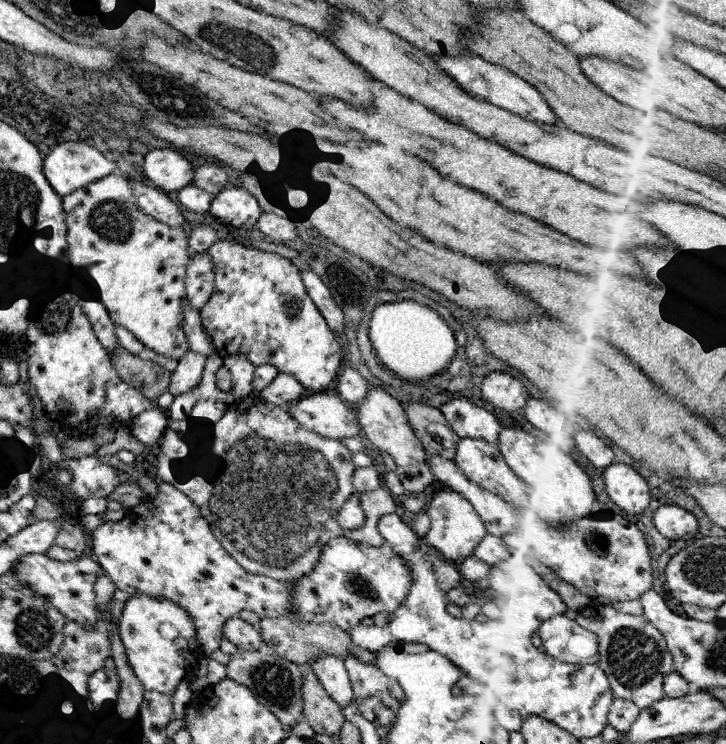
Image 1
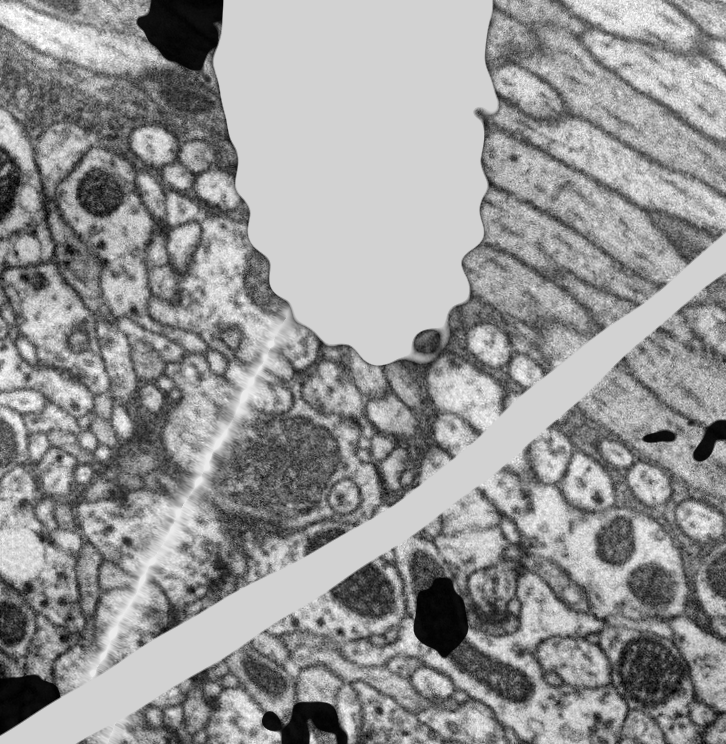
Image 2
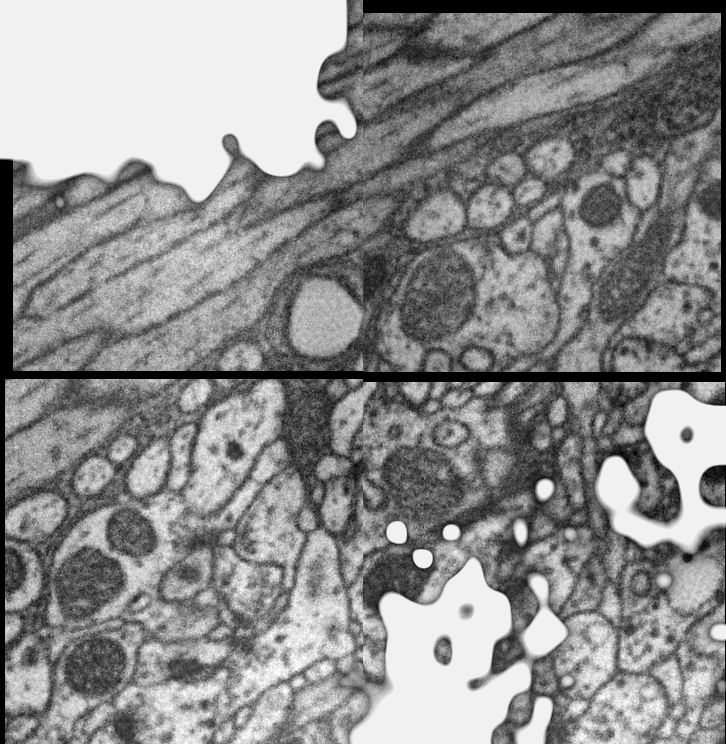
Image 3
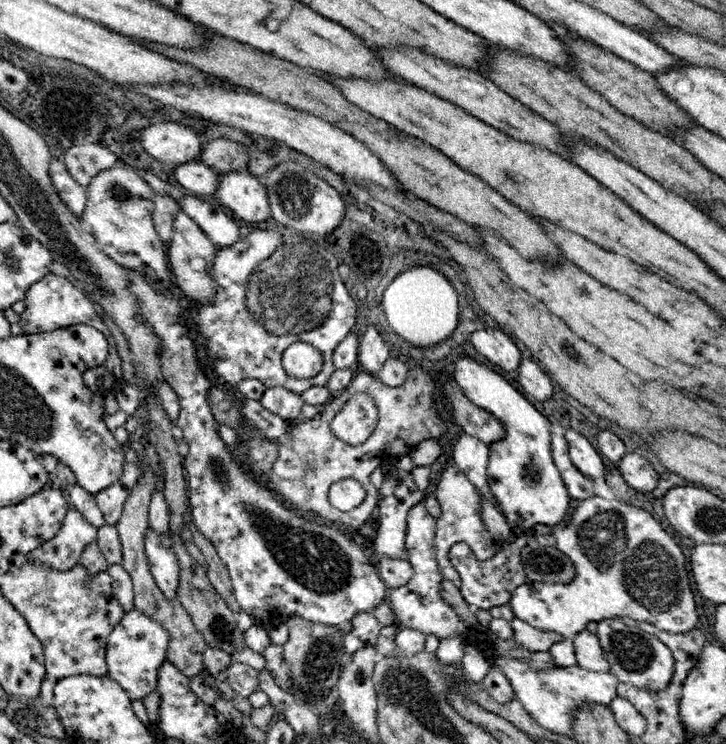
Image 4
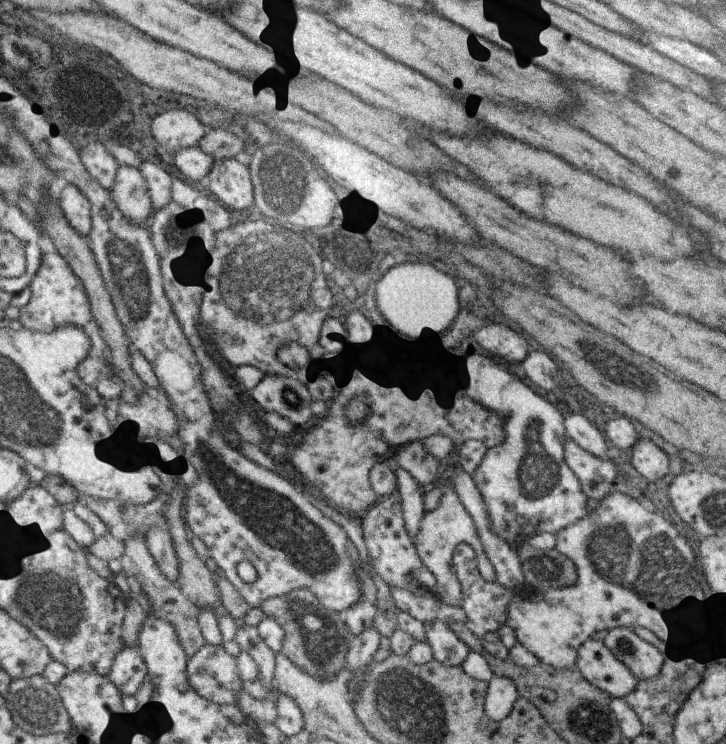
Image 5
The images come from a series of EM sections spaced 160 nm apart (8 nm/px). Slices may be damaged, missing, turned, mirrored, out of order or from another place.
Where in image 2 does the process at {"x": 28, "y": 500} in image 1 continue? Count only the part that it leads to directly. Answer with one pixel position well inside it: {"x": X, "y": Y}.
{"x": 2, "y": 525}

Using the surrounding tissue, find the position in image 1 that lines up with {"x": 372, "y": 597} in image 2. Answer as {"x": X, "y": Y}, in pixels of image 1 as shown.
{"x": 359, "y": 589}

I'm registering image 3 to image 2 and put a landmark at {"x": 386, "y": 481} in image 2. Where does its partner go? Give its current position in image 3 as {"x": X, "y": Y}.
{"x": 338, "y": 506}

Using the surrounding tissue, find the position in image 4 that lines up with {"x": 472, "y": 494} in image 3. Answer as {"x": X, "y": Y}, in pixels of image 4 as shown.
{"x": 251, "y": 489}

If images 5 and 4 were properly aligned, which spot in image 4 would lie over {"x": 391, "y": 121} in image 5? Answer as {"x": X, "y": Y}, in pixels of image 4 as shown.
{"x": 394, "y": 118}

